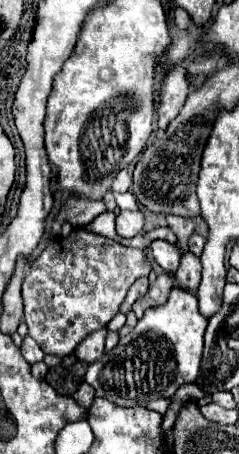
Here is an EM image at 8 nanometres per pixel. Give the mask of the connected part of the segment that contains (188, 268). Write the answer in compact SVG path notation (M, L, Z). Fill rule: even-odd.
M186 252L182 256L182 262L180 262L180 268L176 272L176 282L180 288L188 288L188 290L194 290L200 286L200 272L202 272L202 264L200 264L200 258L194 256L192 252Z

